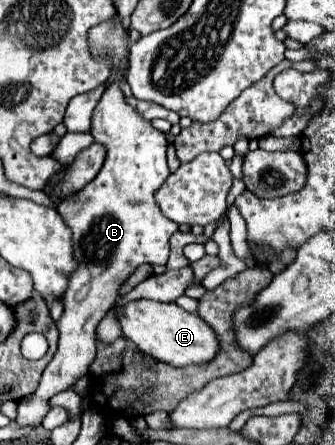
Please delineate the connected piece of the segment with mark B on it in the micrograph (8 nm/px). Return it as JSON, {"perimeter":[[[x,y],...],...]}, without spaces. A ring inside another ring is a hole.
{"perimeter":[[[116,17],[116,21],[106,21],[104,25],[94,27],[90,33],[90,45],[92,45],[94,55],[102,57],[108,53],[110,61],[112,61],[112,77],[106,83],[104,97],[100,99],[98,107],[92,113],[92,135],[94,135],[96,143],[106,147],[106,161],[104,161],[100,173],[82,191],[64,199],[58,205],[60,217],[72,229],[72,249],[74,249],[74,257],[78,261],[78,267],[68,277],[68,289],[64,293],[64,313],[56,321],[56,327],[60,329],[58,351],[56,351],[54,359],[46,365],[38,389],[26,401],[18,403],[16,421],[20,425],[30,425],[30,427],[38,427],[44,421],[46,413],[50,411],[50,399],[54,395],[58,395],[66,389],[72,389],[80,377],[88,375],[88,367],[96,357],[96,327],[104,319],[104,315],[114,307],[122,281],[126,281],[128,275],[134,273],[134,269],[142,263],[166,265],[168,253],[170,253],[170,237],[172,237],[172,233],[178,231],[178,225],[162,215],[162,211],[154,199],[156,191],[162,187],[162,183],[170,175],[168,165],[166,165],[166,135],[162,131],[154,129],[150,121],[142,119],[130,105],[126,105],[124,93],[120,91],[122,77],[118,77],[118,65],[122,59],[128,57],[128,49],[130,49],[128,47],[128,31],[122,27],[120,17]]]}

